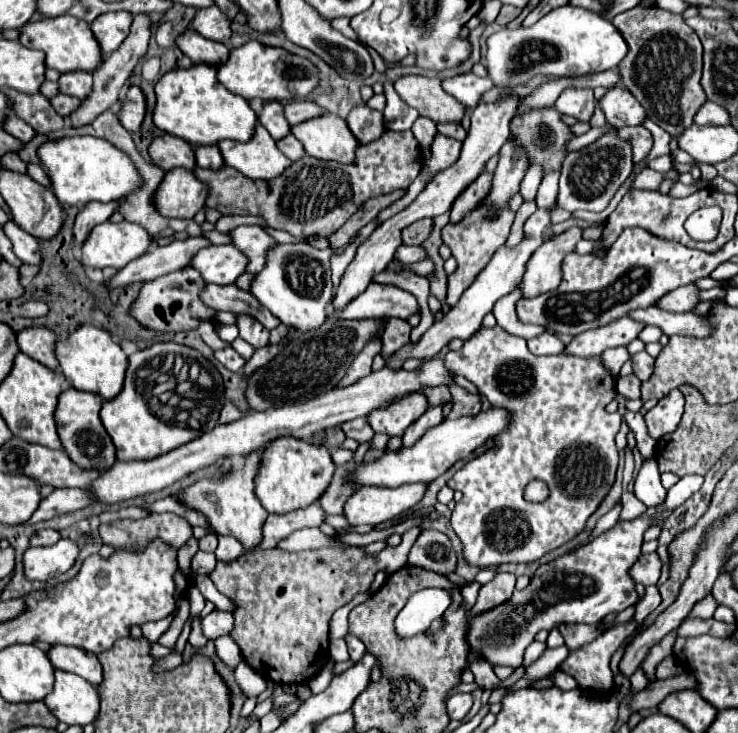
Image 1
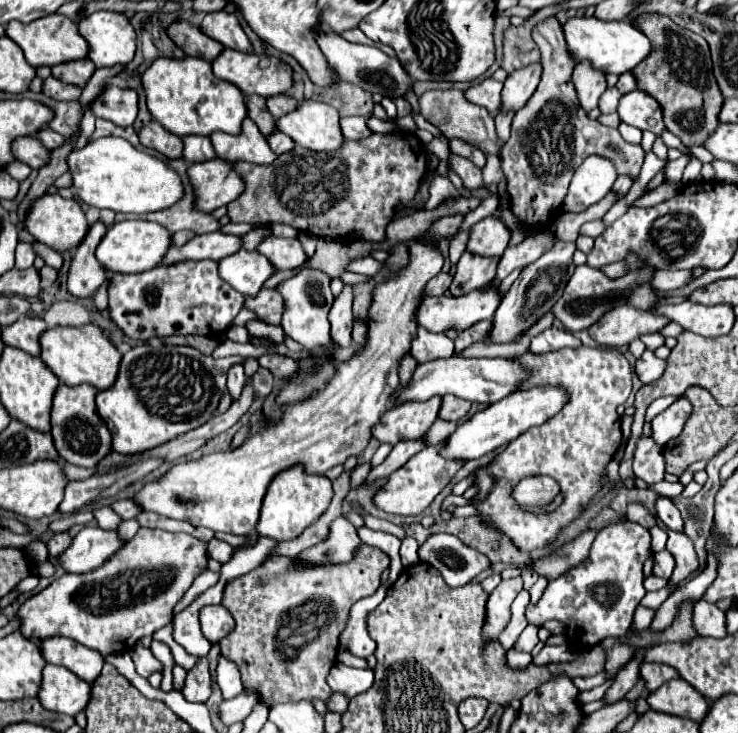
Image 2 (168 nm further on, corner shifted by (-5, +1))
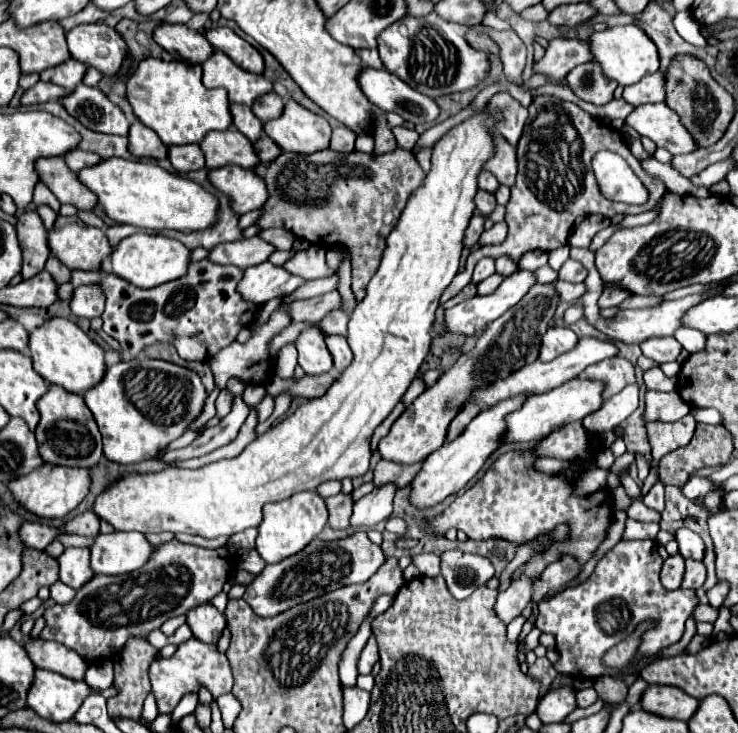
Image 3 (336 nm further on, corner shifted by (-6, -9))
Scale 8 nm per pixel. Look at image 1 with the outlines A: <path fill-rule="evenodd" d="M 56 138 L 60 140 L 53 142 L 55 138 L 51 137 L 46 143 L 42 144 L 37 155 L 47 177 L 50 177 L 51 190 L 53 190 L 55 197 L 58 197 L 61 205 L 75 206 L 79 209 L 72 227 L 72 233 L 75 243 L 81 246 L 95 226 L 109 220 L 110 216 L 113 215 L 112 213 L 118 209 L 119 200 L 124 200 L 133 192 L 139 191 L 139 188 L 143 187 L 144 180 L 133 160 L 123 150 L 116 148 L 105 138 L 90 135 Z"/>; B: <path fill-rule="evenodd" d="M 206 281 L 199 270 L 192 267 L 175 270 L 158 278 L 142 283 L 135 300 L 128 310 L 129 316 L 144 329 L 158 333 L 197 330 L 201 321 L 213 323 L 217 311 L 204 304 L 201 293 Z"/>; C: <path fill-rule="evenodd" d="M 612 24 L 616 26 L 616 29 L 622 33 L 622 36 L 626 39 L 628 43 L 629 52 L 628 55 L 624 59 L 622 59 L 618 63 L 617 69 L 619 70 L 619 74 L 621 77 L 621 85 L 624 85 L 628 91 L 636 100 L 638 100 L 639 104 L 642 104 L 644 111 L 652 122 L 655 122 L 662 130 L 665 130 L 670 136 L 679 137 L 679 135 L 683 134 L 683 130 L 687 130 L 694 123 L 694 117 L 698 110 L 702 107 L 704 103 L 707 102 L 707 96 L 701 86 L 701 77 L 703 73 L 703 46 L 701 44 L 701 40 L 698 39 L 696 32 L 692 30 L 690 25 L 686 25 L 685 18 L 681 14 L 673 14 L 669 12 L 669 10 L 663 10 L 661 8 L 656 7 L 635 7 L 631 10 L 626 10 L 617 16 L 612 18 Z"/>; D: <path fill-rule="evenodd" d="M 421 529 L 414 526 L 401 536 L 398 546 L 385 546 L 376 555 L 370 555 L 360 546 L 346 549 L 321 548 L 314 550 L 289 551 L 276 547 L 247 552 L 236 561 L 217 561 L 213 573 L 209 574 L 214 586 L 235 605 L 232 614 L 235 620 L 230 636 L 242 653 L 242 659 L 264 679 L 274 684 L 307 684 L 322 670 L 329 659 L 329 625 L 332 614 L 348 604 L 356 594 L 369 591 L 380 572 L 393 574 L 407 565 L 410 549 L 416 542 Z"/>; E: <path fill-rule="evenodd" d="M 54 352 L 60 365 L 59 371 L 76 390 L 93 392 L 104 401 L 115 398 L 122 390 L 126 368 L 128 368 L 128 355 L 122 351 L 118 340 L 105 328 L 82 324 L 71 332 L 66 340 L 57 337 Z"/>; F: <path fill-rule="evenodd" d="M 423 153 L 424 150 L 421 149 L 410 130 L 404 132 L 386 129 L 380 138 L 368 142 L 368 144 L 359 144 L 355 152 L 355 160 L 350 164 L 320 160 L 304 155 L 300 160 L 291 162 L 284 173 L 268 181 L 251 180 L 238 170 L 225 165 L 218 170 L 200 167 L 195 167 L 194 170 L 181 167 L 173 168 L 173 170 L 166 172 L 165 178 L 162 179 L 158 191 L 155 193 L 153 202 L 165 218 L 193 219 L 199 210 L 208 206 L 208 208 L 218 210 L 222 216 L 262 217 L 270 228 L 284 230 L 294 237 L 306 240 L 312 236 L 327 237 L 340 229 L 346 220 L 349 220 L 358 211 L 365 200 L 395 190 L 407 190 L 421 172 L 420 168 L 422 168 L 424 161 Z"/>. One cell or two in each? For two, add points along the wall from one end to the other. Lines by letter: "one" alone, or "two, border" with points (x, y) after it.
A: two, border (118, 201), (102, 202), (94, 200), (79, 209)
B: one
C: one
D: one
E: one
F: two, border (193, 170), (193, 173), (208, 187), (205, 205)

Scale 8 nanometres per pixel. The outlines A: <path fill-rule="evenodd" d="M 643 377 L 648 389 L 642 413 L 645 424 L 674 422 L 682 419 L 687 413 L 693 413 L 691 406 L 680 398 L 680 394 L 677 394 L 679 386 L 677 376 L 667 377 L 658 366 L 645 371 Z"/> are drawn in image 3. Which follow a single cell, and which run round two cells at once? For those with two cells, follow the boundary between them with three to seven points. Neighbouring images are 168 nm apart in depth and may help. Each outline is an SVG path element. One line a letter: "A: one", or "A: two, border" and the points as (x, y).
A: two, border (648, 390), (662, 390), (676, 391)

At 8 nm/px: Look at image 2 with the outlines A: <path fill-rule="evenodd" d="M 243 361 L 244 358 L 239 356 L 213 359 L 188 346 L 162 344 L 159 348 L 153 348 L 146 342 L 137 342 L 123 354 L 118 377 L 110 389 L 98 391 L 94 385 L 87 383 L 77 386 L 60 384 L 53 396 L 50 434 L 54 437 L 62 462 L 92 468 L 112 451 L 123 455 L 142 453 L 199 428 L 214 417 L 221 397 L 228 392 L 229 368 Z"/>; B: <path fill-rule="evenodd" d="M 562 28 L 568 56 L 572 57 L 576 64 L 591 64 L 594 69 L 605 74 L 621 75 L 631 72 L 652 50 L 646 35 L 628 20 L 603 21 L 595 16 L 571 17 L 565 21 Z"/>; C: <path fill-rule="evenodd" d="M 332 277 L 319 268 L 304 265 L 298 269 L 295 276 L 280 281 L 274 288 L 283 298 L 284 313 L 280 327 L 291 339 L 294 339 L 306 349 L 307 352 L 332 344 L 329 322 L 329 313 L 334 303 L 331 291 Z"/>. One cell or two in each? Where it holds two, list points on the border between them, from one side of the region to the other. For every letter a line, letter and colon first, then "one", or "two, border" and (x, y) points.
A: two, border (99, 391), (95, 397), (96, 410), (111, 435), (112, 450)
B: one
C: one

